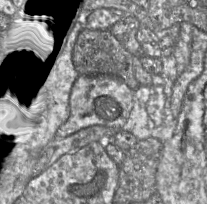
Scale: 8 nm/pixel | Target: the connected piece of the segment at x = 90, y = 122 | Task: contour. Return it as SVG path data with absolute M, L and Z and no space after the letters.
M77 76L69 93L69 116L57 130L55 138L62 139L91 126L121 129L131 112L133 94L134 91L116 76Z

